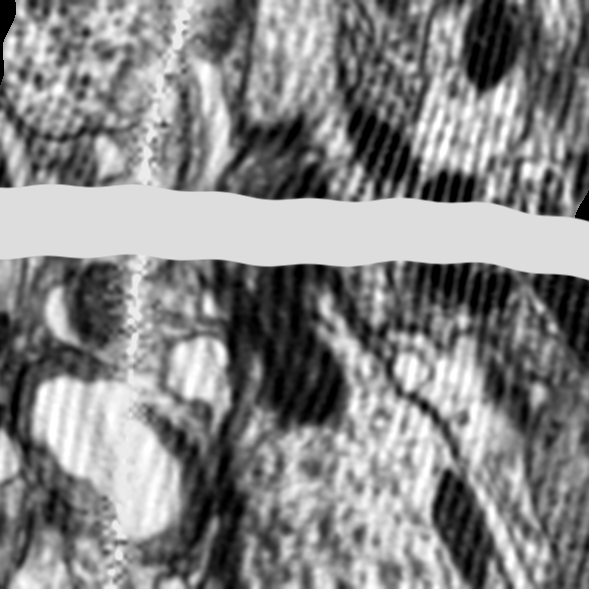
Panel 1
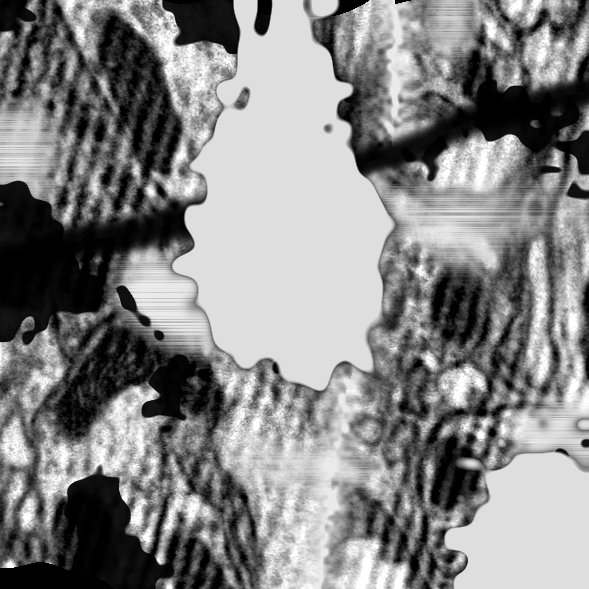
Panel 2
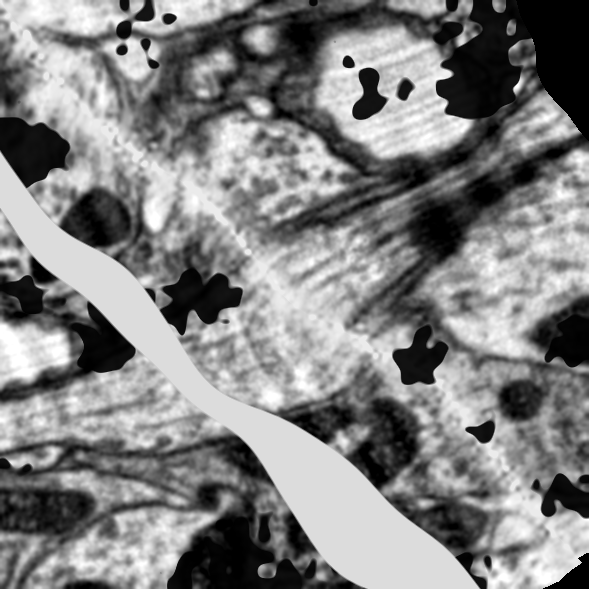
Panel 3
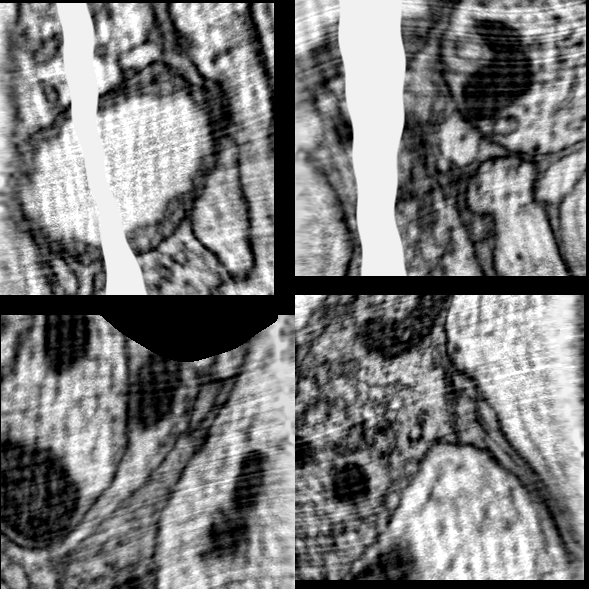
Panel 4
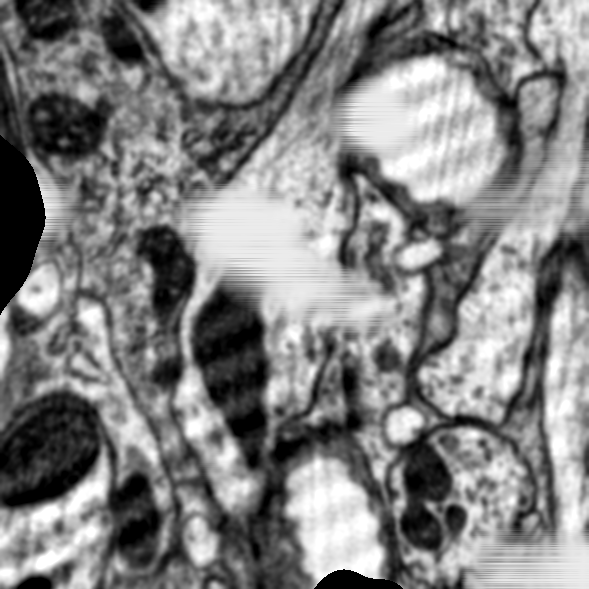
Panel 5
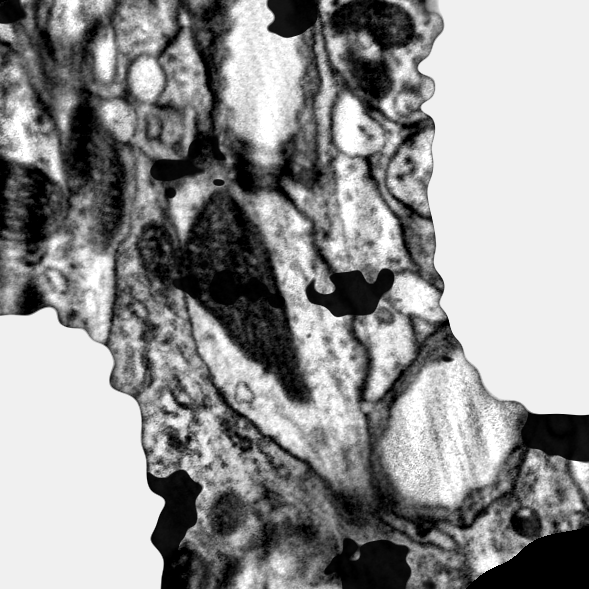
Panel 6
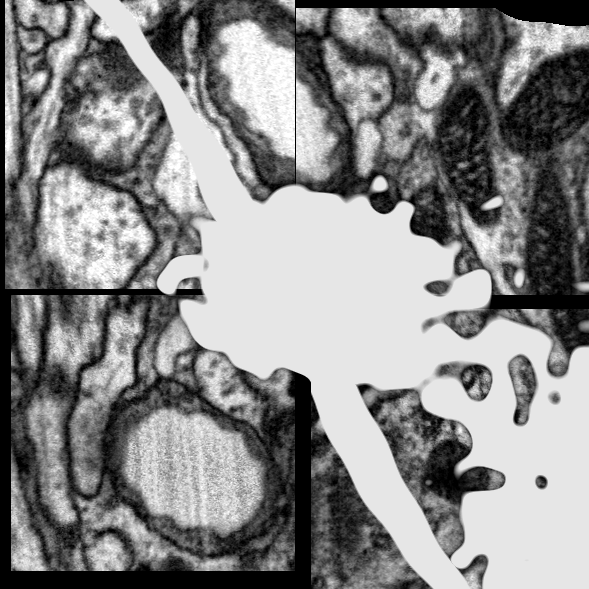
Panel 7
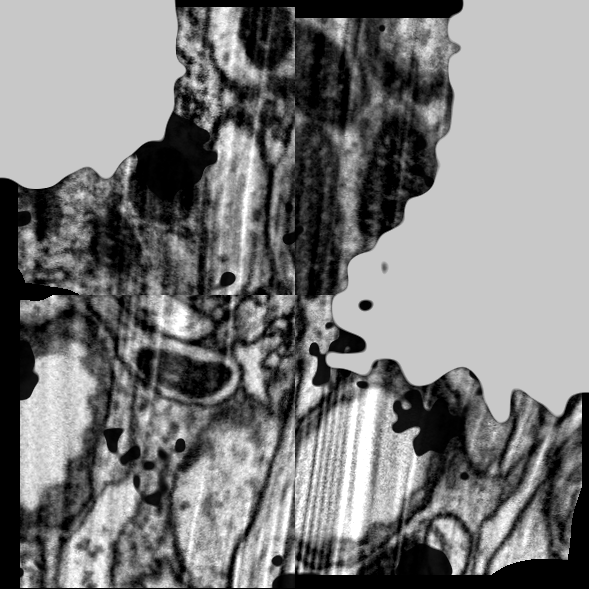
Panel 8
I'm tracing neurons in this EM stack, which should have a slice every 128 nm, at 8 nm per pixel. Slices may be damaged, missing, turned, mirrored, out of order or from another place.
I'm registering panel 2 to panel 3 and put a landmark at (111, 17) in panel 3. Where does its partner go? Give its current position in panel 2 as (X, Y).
(583, 385)

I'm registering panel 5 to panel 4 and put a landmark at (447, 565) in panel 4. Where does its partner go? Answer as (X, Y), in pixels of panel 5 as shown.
(215, 28)

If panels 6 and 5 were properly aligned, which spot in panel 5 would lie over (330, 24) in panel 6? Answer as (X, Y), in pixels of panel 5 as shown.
(401, 532)

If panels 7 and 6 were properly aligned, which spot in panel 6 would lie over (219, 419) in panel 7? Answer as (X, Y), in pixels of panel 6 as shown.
(393, 399)

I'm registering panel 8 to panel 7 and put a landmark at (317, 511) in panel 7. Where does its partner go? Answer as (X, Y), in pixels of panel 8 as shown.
(269, 213)

